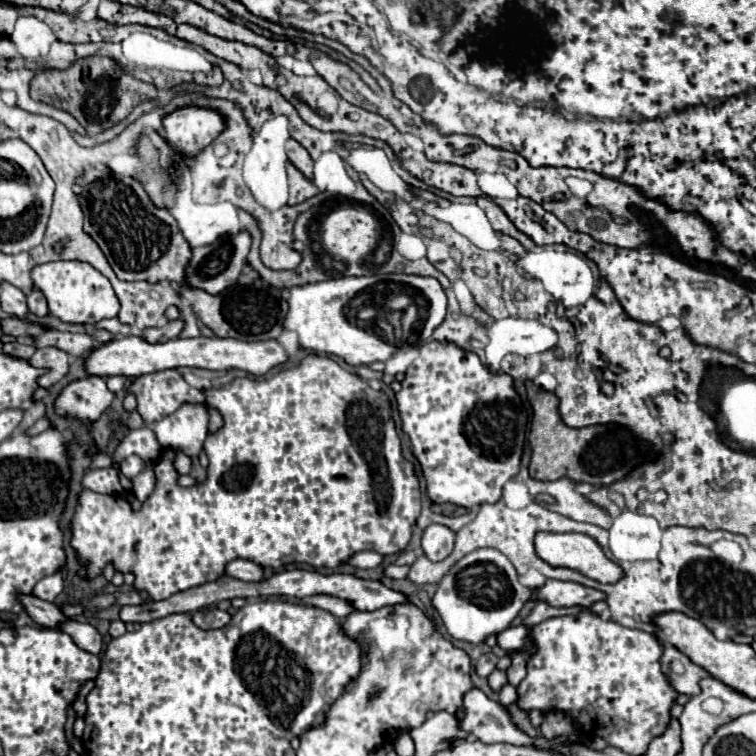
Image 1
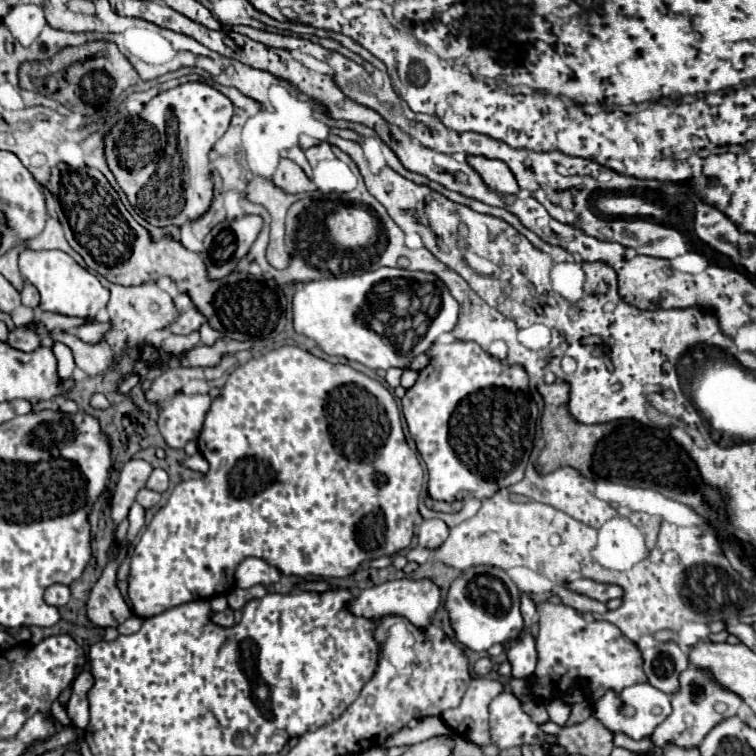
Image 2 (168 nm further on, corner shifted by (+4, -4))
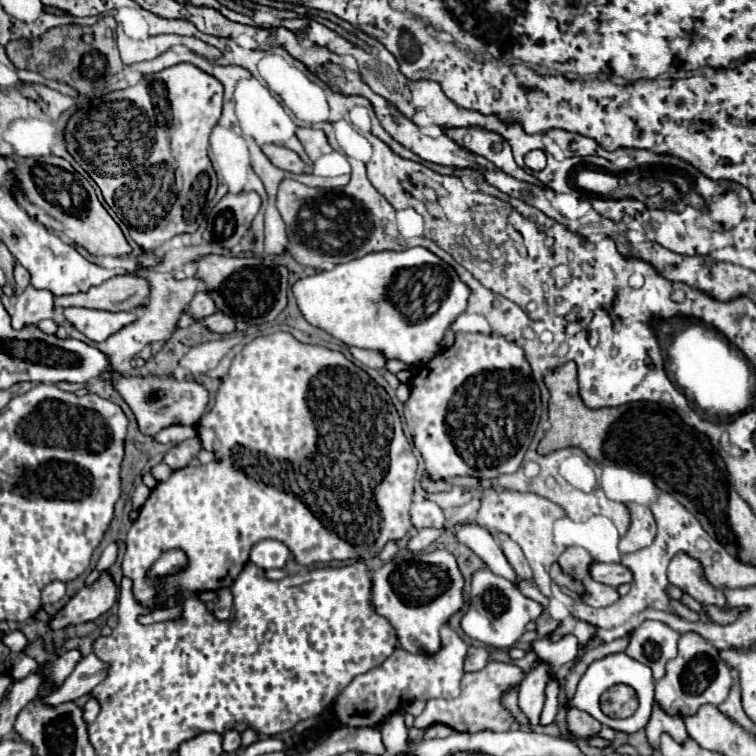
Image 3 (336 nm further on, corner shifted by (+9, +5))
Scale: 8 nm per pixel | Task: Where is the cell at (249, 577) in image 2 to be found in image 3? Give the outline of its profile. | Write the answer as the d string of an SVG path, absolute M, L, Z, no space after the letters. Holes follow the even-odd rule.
M262 540L258 542L252 552L250 552L250 560L268 570L268 568L284 568L288 560L292 560L292 554L288 550L286 544L278 542L278 540Z

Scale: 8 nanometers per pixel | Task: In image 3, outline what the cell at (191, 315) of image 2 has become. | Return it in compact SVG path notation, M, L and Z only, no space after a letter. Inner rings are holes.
M198 292L194 296L194 300L190 302L190 312L196 316L196 320L204 320L206 316L214 314L216 306L214 306L214 300L210 298L210 294L208 292Z

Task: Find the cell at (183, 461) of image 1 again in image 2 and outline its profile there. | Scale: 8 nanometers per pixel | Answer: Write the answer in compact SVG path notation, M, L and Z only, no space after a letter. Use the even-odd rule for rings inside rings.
M153 469L153 473L149 475L149 479L145 483L145 489L165 493L167 487L169 487L169 475L167 475L167 471L165 469Z

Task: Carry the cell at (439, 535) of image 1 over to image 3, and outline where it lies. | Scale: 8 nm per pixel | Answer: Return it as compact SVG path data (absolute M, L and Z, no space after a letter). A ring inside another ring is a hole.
M430 500L414 502L412 508L410 508L410 516L412 516L412 524L414 524L416 530L428 528L428 526L442 528L446 524L440 506L434 504L434 502L430 502Z

